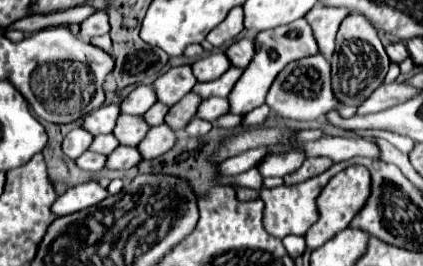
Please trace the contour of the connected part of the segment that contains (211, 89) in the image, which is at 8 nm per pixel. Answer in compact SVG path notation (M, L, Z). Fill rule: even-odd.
M229 67L219 79L211 81L211 83L195 83L193 93L197 93L201 99L207 97L227 97L229 91L233 89L233 85L237 83L237 79L241 77L241 69L237 67Z

